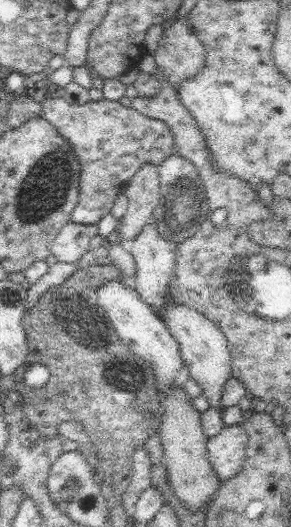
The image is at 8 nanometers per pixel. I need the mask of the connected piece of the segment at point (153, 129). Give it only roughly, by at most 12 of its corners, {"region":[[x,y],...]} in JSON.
{"region":[[41,97],[79,173],[71,223],[97,225],[173,133],[119,101]]}

